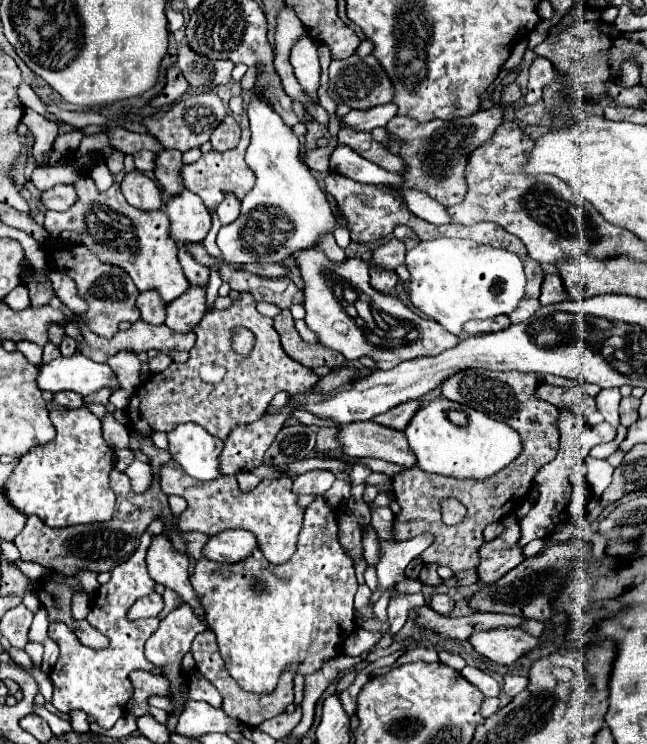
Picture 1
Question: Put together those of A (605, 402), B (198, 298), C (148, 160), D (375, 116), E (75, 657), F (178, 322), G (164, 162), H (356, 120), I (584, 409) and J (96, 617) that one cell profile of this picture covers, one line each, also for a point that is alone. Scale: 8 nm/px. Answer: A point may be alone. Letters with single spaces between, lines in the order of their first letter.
A
B F
C
D H
E J
G
I

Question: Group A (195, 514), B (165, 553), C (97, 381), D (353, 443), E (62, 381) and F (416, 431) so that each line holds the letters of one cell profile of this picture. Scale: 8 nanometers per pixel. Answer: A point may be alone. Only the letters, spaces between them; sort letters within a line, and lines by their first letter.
A
B
C E
D
F

